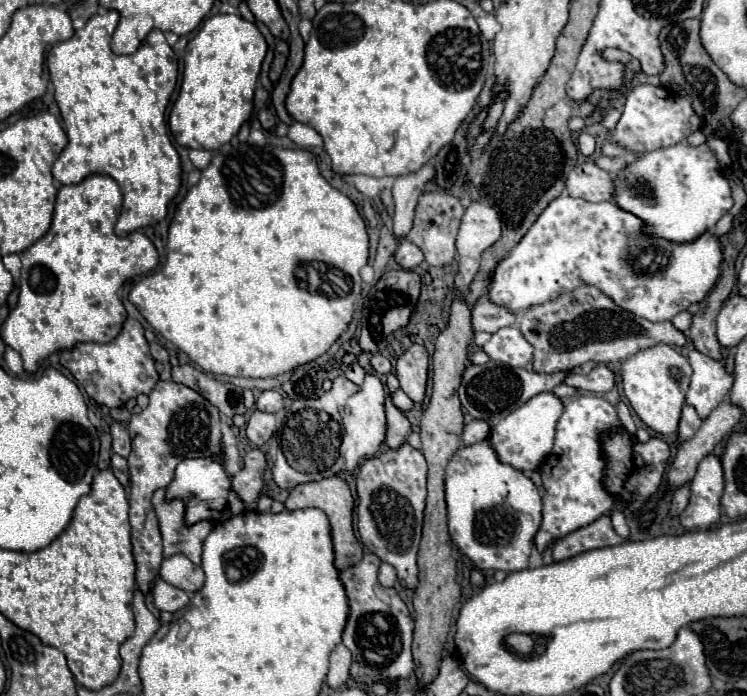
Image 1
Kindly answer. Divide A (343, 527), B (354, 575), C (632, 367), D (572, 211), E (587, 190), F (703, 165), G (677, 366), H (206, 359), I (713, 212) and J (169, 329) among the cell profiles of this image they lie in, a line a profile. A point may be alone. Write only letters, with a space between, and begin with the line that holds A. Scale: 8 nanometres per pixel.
A
B
C G
D
E
F I
H J

